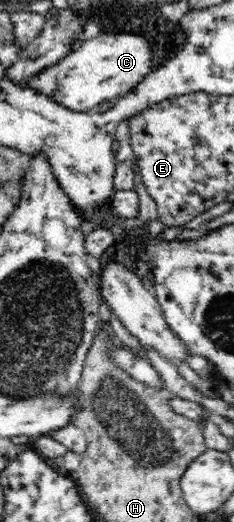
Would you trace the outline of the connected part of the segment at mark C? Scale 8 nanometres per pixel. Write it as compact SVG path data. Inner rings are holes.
M101 32L97 37L91 38L78 44L68 56L63 57L60 62L49 66L43 70L43 73L37 74L29 80L29 87L49 96L58 104L69 108L70 110L86 112L95 111L95 108L108 102L111 99L118 99L142 82L147 74L156 70L152 64L152 46L148 40L139 34L120 34L120 32Z

